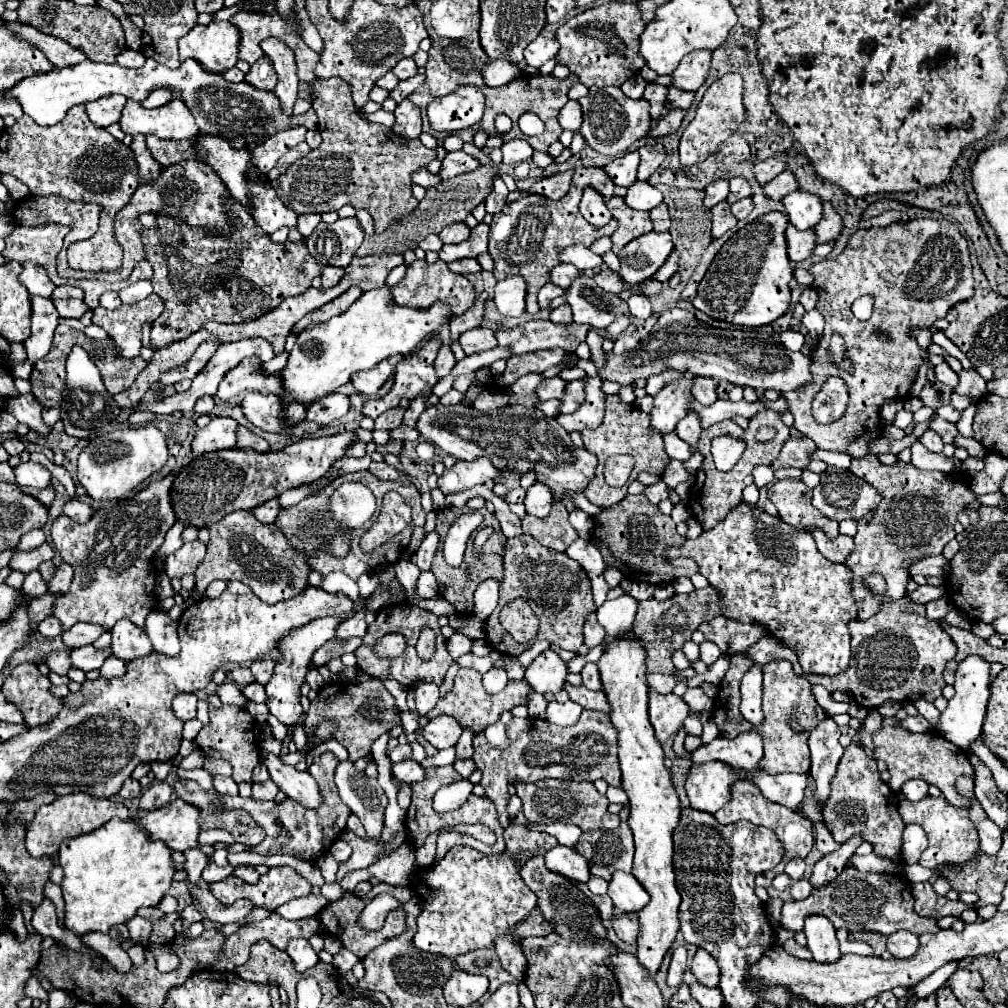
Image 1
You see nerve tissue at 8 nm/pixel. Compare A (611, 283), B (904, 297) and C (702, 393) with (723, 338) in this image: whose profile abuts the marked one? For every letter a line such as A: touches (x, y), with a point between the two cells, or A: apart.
A: apart
B: touches (803, 385)
C: touches (707, 376)

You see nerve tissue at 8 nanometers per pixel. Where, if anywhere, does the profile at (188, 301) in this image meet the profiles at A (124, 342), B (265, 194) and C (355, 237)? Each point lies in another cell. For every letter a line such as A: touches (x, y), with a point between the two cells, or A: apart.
A: touches (163, 303)
B: touches (259, 226)
C: touches (312, 254)

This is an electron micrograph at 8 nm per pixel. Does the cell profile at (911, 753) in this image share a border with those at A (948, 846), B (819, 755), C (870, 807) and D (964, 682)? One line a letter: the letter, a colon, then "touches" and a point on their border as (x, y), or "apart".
A: touches (952, 804)
B: apart
C: touches (891, 789)
D: touches (949, 741)

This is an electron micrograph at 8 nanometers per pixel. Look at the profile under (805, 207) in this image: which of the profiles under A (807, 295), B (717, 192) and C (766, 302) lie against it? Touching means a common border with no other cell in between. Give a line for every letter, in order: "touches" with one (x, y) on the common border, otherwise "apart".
A: apart
B: apart
C: touches (787, 216)

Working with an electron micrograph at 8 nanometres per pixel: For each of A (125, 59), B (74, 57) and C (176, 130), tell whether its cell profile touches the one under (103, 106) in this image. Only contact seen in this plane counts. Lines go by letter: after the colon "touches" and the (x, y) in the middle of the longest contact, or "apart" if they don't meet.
A: apart
B: apart
C: touches (122, 110)

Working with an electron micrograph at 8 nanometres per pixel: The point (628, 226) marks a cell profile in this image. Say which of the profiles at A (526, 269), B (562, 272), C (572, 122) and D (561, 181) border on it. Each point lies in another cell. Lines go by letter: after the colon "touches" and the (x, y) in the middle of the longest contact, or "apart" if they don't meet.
A: touches (617, 227)
B: apart
C: apart
D: apart

